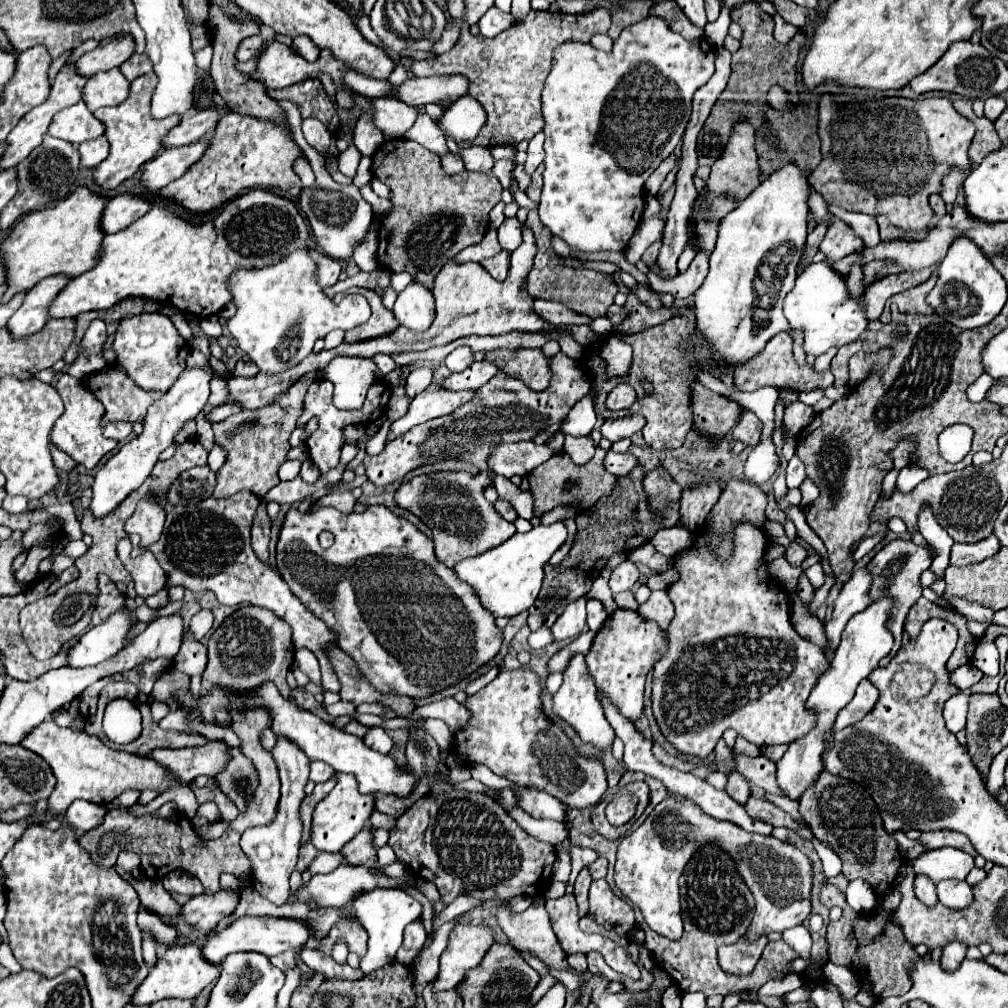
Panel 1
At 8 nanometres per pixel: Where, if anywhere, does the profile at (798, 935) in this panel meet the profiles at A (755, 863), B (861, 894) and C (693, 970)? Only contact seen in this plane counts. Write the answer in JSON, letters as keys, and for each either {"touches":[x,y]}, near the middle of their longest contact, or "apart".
{"A":{"touches":[791,927]},"B":"apart","C":{"touches":[791,947]}}

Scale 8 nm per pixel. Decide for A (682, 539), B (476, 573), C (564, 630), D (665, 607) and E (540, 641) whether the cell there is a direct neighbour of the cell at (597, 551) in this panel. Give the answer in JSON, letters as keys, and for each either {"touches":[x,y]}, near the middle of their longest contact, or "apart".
{"A":{"touches":[660,529]},"B":{"touches":[540,585]},"C":{"touches":[565,608]},"D":"apart","E":{"touches":[541,627]}}

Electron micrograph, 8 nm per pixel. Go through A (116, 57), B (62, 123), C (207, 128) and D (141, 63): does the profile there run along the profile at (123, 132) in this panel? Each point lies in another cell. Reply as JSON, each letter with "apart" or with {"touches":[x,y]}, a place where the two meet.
{"A":"apart","B":{"touches":[100,122]},"C":{"touches":[169,131]},"D":{"touches":[141,75]}}

